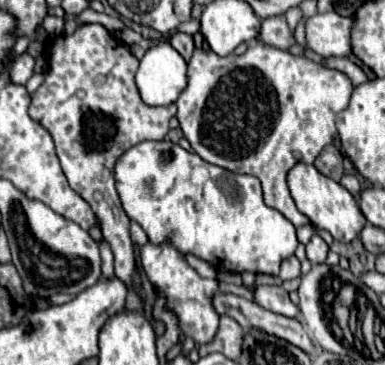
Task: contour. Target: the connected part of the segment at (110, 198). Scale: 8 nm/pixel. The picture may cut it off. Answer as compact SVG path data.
M82 24L70 36L56 36L48 54L48 72L44 84L32 94L30 118L40 122L54 138L70 186L92 206L100 220L100 230L114 252L116 276L132 288L130 218L114 186L114 164L128 148L144 140L162 140L168 134L170 118L176 116L176 104L152 108L142 102L134 82L138 58L102 24Z

